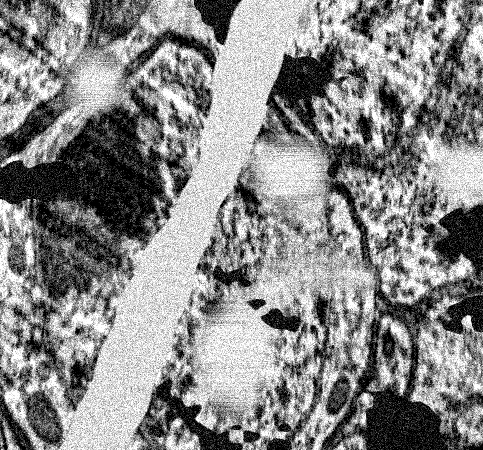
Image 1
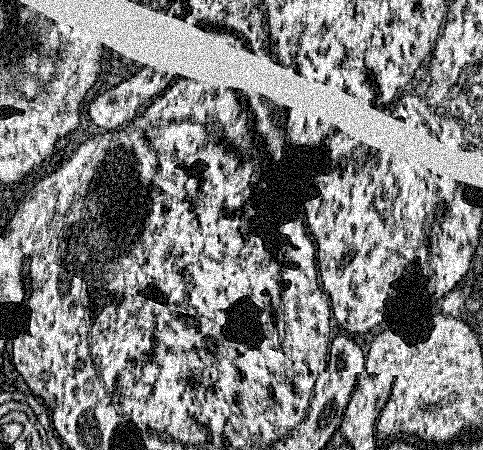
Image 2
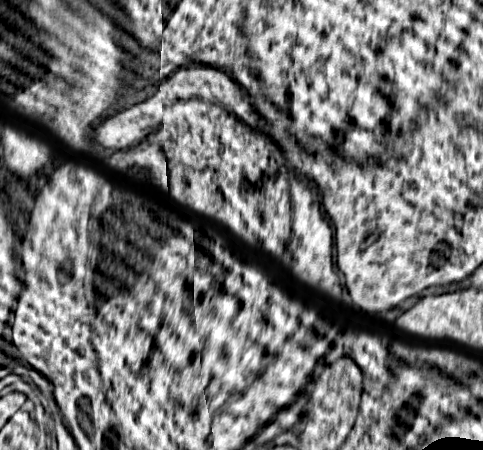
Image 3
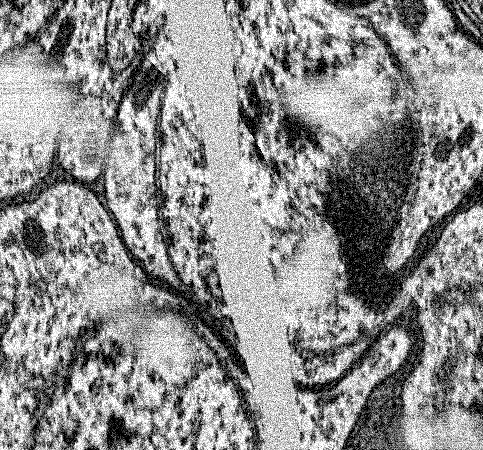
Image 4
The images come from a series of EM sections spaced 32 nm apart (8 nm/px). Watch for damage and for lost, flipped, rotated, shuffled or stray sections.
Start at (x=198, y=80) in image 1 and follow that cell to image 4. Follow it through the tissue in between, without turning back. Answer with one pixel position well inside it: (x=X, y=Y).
(x=270, y=71)

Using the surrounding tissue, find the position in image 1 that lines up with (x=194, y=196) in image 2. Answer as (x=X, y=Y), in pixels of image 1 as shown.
(x=247, y=184)

